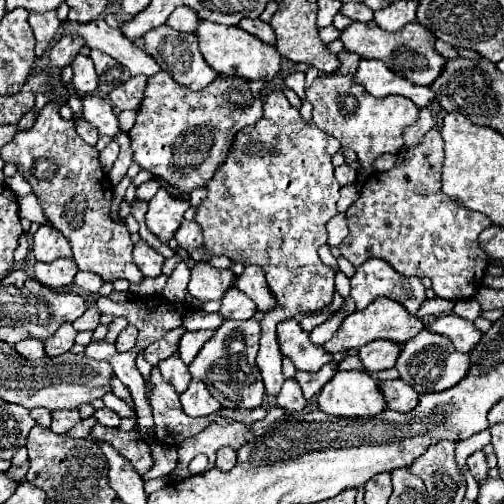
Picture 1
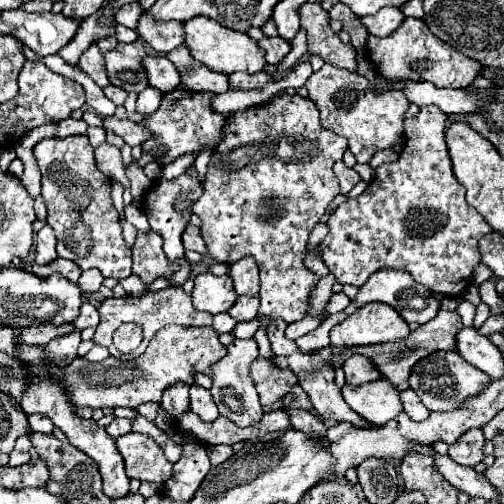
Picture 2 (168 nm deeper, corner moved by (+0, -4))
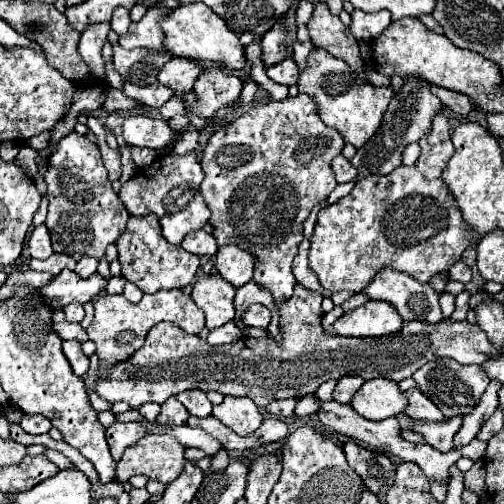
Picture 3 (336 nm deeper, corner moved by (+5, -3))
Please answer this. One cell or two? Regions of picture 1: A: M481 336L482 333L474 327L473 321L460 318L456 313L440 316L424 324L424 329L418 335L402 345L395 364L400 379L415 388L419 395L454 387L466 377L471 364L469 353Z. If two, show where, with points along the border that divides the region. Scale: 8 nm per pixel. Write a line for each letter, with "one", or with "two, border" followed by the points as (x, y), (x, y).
A: two, border (424, 329), (445, 336), (456, 349), (468, 354)

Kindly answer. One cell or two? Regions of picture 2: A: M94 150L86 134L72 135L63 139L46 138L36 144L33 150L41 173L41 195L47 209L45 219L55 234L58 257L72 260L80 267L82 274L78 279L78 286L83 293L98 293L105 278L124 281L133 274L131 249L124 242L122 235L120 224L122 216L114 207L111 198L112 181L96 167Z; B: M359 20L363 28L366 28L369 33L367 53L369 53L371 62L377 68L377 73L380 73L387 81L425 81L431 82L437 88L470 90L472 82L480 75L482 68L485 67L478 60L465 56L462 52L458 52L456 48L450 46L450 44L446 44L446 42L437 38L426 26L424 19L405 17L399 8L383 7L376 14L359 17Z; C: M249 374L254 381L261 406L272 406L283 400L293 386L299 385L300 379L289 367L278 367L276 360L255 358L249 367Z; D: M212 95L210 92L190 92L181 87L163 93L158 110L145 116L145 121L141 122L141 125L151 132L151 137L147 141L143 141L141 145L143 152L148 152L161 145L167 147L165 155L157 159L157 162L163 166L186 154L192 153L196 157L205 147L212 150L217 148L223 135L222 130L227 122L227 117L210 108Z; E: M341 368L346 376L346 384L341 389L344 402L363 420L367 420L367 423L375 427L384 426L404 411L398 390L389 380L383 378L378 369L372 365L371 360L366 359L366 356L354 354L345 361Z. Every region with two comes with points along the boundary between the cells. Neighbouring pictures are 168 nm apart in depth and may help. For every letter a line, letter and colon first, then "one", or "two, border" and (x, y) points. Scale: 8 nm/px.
A: two, border (82, 271), (95, 267), (105, 277)
B: two, border (405, 17), (397, 28), (388, 35), (384, 37), (369, 35)
C: one
D: one
E: two, border (382, 378), (367, 381), (360, 385), (346, 384)

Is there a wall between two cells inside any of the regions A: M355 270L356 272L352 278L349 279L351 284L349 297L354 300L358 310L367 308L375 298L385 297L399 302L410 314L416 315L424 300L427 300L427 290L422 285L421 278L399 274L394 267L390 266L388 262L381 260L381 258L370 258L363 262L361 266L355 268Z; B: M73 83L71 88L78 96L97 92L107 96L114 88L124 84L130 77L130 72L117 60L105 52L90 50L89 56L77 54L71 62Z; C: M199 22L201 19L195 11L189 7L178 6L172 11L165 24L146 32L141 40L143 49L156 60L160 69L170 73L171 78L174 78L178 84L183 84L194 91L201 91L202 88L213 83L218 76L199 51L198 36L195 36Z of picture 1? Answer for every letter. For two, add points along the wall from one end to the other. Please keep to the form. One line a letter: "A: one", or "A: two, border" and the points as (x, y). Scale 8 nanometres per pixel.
A: one
B: two, border (89, 56), (98, 78), (96, 91)
C: two, border (165, 24), (179, 31), (194, 33)

